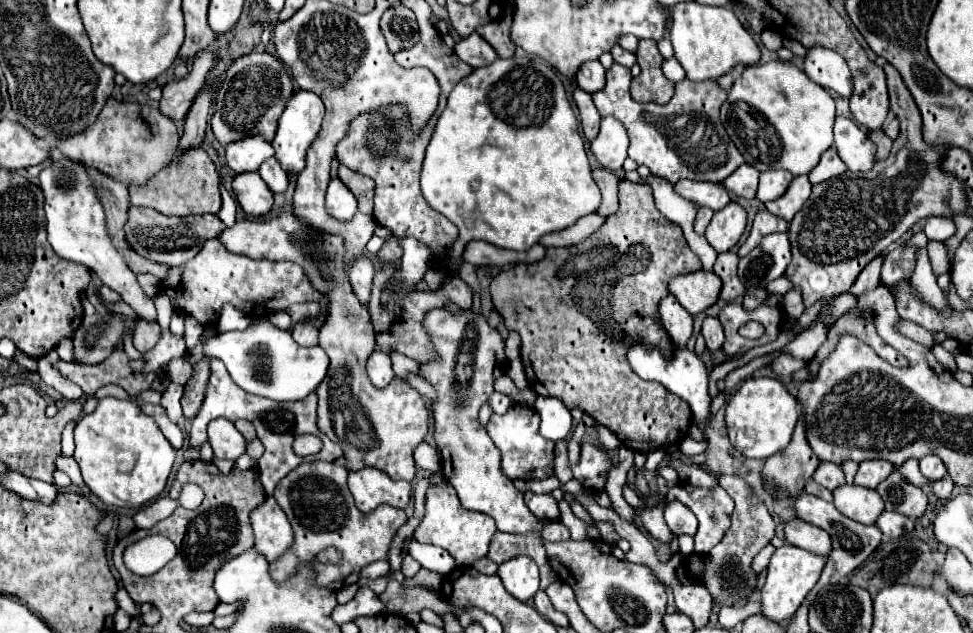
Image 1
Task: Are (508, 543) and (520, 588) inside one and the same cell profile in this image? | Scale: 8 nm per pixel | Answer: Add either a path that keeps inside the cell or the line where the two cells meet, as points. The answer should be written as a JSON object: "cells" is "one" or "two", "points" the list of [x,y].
{"cells":"two","points":[[499,565],[511,558],[515,559],[522,555],[533,558],[540,572],[540,589]]}

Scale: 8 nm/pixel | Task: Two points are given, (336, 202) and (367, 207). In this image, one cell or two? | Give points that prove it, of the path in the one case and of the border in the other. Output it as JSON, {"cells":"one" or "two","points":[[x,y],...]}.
{"cells":"two","points":[[338,177],[355,195],[358,202],[358,211]]}

